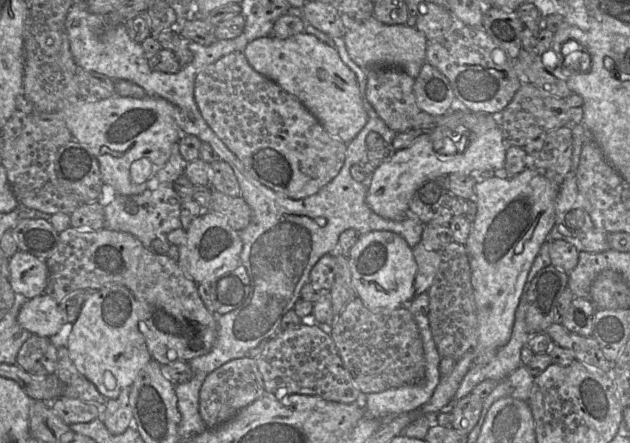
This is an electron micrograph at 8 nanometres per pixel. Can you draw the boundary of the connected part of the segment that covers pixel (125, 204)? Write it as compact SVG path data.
M178 143L173 144L170 156L153 179L153 187L135 195L116 194L110 203L103 202L105 227L109 230L127 232L135 236L144 247L151 247L157 237L166 237L172 230L181 228L180 211L182 199L174 190L174 182L184 174L187 162L179 153Z

